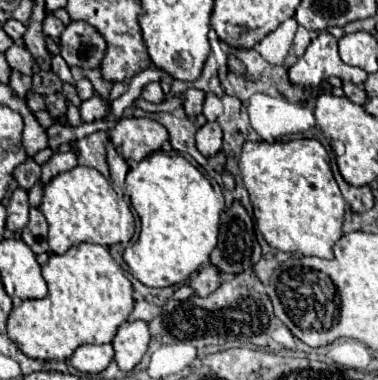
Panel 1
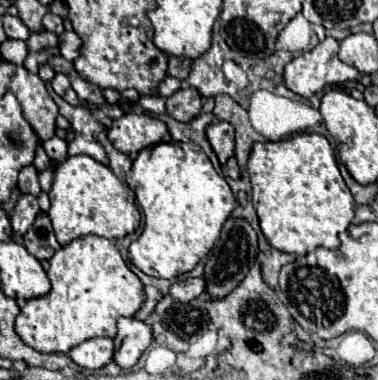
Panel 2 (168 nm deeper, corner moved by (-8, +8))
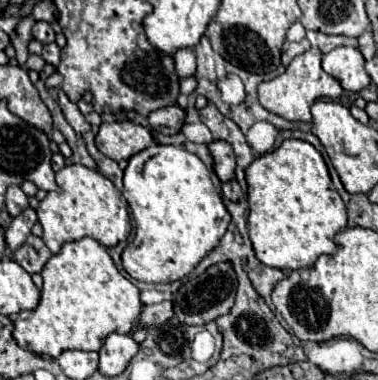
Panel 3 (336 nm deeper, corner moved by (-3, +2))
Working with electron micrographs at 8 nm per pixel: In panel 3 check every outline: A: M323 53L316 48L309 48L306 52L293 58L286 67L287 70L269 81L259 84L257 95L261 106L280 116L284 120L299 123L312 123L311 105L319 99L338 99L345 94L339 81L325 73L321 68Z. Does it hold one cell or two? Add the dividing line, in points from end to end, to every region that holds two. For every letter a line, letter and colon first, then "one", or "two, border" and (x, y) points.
A: one

